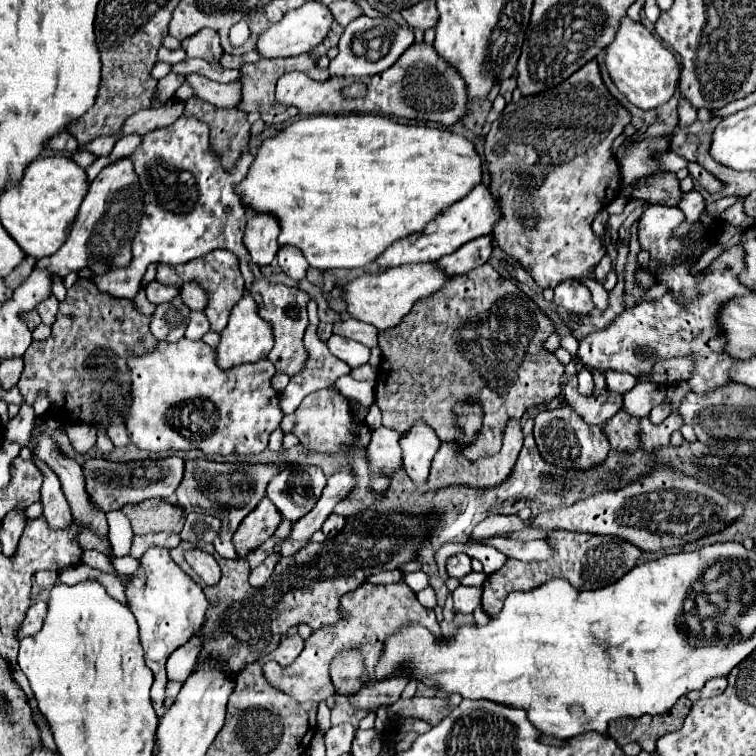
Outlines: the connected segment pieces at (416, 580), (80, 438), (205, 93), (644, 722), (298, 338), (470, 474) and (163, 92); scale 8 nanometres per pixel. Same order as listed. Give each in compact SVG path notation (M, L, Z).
M416 571L416 573L408 573L406 577L404 577L404 581L418 593L418 591L422 591L424 587L428 587L430 583L428 583L428 575L424 573L424 571Z
M66 425L66 433L72 447L80 455L88 455L88 451L96 447L96 431L88 425Z
M186 75L186 81L192 91L194 91L194 97L200 97L212 105L218 105L218 107L236 107L236 103L240 101L240 83L234 81L234 83L216 83L216 81L210 81L210 79L204 79L202 75Z
M688 697L678 699L672 711L664 715L642 715L640 719L618 719L608 725L610 735L618 741L618 745L626 745L630 741L638 741L644 751L652 753L656 749L656 741L682 727L692 703Z
M256 279L254 285L250 287L252 297L258 303L260 315L272 323L274 327L274 349L270 351L268 359L274 363L274 367L286 375L296 375L304 369L308 361L308 351L304 347L304 331L308 327L308 315L306 315L306 303L308 303L308 293L298 289L298 287L288 287L282 283L270 283L266 279Z
M508 419L508 427L504 429L504 441L502 441L500 453L488 455L488 459L476 459L476 463L470 463L462 451L460 451L460 455L456 455L456 447L452 447L452 441L444 441L440 445L440 451L432 459L430 477L428 477L430 489L442 489L448 485L472 485L472 487L484 489L484 487L494 487L494 485L502 483L518 459L518 453L522 449L522 441L524 441L524 433L522 433L518 419Z
M168 73L166 77L162 77L158 81L158 91L156 91L156 99L152 99L152 109L162 107L170 97L174 97L174 91L182 85L184 77L176 75L176 73Z

